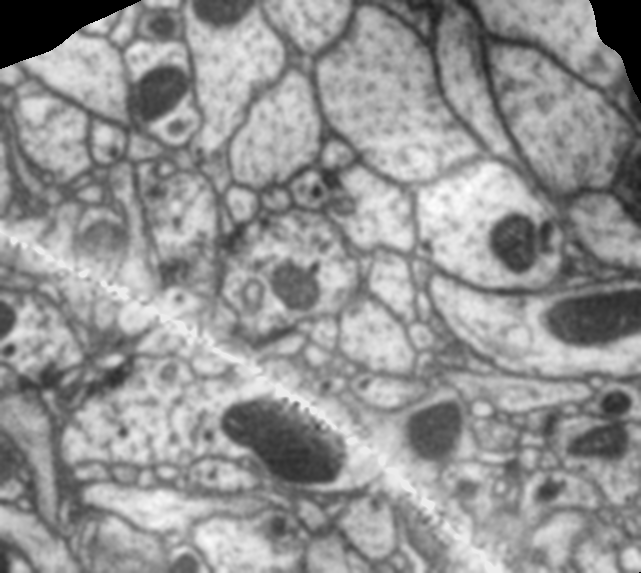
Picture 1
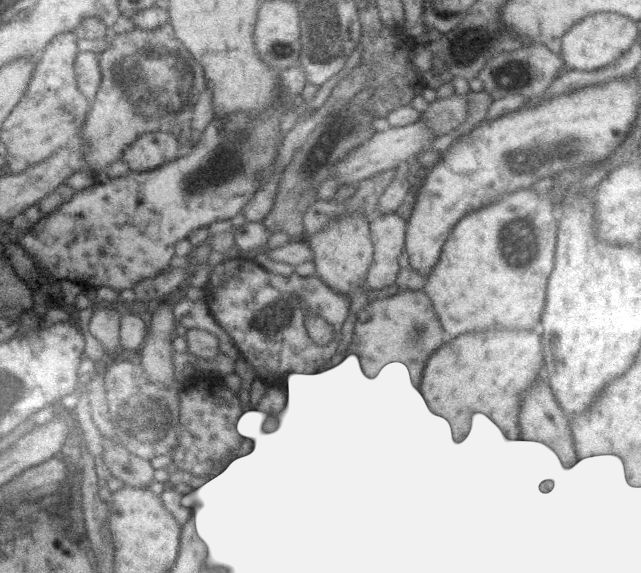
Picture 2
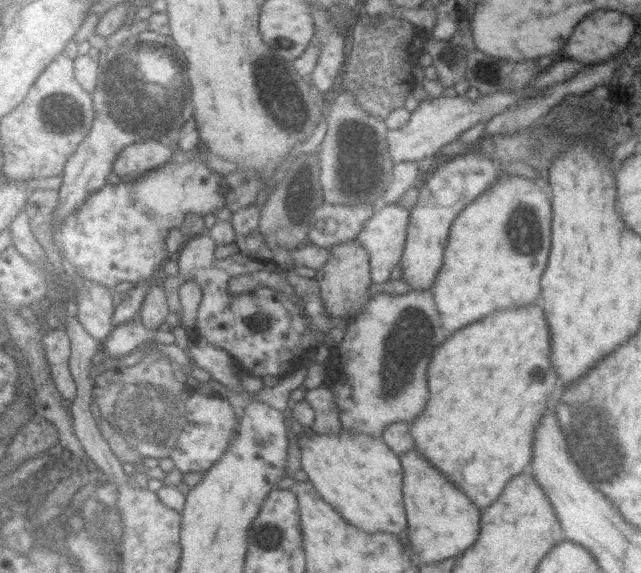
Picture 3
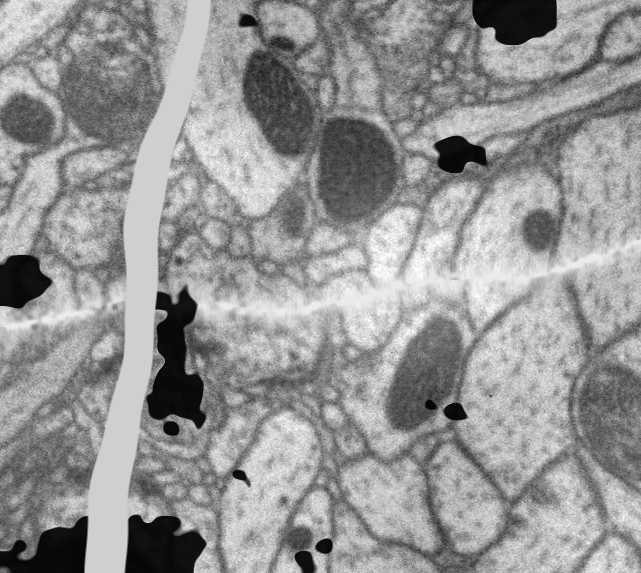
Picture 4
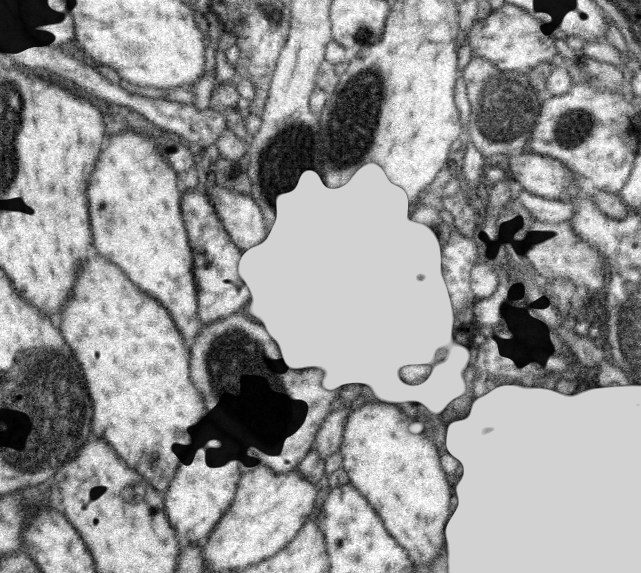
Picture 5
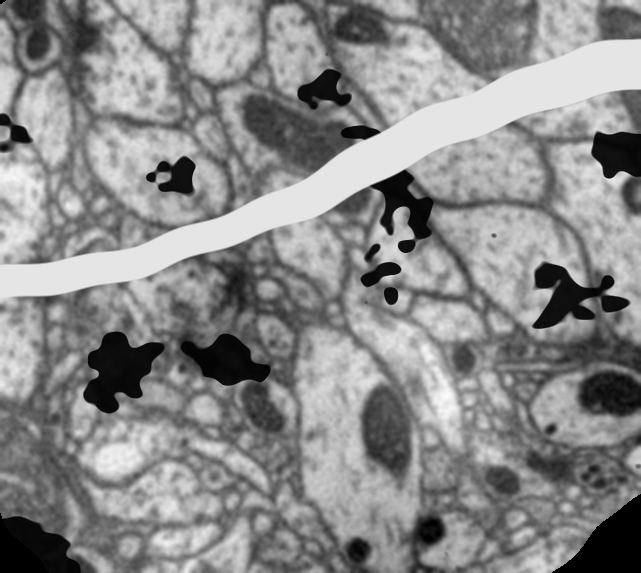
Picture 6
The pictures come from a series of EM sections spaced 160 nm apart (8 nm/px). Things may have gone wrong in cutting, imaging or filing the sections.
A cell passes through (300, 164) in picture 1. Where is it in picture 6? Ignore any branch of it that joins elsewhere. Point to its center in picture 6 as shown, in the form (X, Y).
(225, 43)

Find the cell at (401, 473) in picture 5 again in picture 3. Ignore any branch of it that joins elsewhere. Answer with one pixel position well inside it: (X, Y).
(217, 513)

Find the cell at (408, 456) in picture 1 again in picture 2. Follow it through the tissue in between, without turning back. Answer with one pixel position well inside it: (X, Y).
(336, 136)

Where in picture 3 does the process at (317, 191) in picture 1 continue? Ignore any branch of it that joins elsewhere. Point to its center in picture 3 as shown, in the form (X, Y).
(327, 422)

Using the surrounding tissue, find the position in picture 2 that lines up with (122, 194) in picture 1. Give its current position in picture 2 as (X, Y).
(176, 462)

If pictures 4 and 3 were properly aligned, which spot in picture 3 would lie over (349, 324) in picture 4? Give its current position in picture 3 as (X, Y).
(318, 324)

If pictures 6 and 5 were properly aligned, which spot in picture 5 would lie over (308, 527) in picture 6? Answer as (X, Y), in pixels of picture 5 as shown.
(466, 109)

